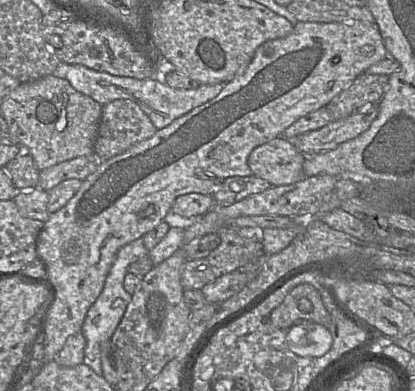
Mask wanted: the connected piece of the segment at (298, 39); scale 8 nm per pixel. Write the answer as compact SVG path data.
M299 21L294 25L293 31L288 36L266 41L259 46L245 70L231 81L225 83L216 97L175 119L165 128L157 130L156 133L149 139L138 142L125 152L113 156L108 160L102 161L97 170L83 181L79 190L68 201L68 203L60 210L50 214L50 217L44 222L37 237L37 257L44 263L55 292L54 305L42 331L42 335L45 335L45 360L50 361L55 359L63 348L67 338L82 331L85 316L91 305L96 301L102 292L106 277L120 248L136 239L143 238L145 234L152 231L161 222L169 221L171 218L171 208L174 201L179 196L190 193L213 196L225 179L229 177L249 177L253 175L250 167L248 166L248 157L253 149L275 138L281 137L286 128L301 117L310 112L326 107L326 105L334 97L346 89L358 76L364 74L372 65L386 58L387 54L388 52L377 23L365 24L362 21L329 23Z

